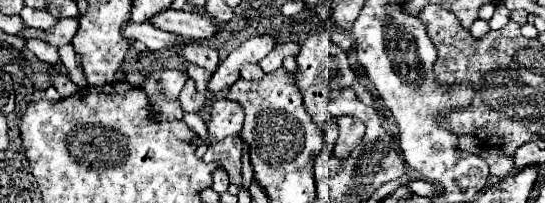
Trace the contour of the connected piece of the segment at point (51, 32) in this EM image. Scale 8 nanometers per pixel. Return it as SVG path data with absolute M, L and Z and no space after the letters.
M57 18L57 22L47 30L27 30L21 36L23 38L39 38L49 42L51 46L65 46L71 42L71 38L77 32L77 18Z

